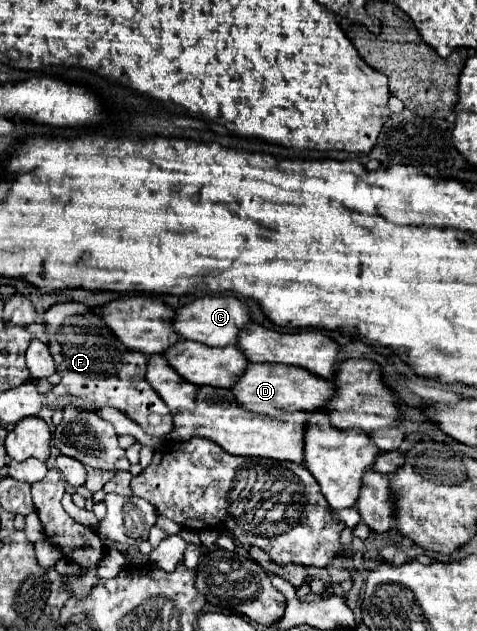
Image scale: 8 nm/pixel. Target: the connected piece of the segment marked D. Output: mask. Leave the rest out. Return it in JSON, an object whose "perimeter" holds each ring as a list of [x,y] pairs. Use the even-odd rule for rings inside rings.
{"perimeter":[[[250,363],[244,376],[232,388],[236,400],[252,412],[274,414],[274,412],[316,412],[332,400],[332,380],[316,378],[304,368],[292,368],[278,363]]]}

